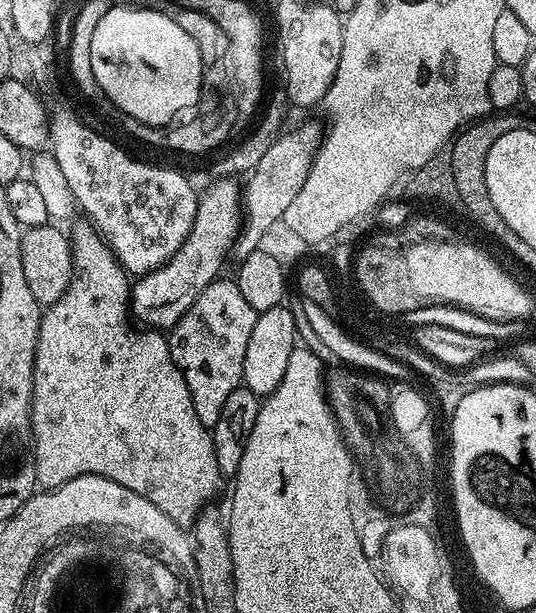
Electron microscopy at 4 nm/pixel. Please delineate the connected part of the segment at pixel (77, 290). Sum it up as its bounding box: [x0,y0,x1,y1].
[31,223,225,526]

